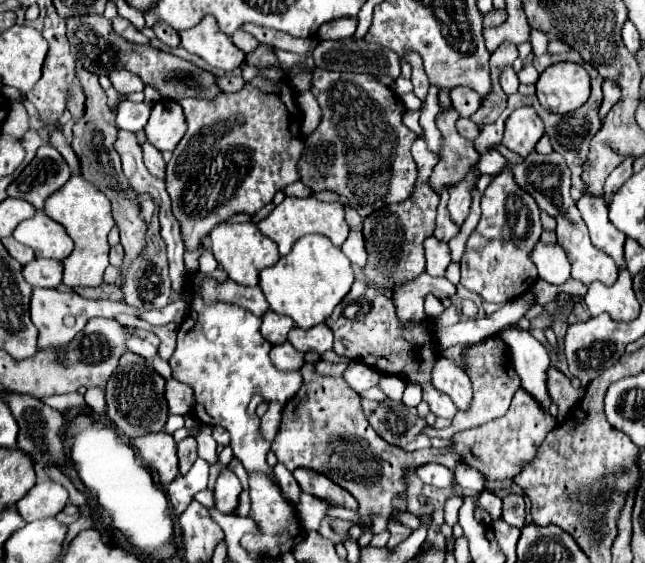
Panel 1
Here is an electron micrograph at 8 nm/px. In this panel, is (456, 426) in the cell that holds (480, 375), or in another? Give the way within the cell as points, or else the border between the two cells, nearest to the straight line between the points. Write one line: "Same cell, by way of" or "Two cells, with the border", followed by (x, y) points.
Same cell, by way of (472, 417)

